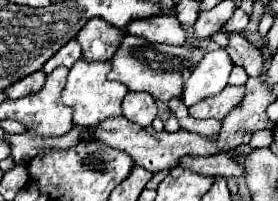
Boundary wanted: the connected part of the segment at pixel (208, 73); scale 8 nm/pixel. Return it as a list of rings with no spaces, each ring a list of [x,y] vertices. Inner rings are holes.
[[[214,49],[208,51],[200,65],[192,71],[188,81],[182,89],[182,101],[184,103],[198,103],[206,97],[212,97],[220,93],[228,85],[228,75],[232,71],[232,59],[226,53],[226,49]]]

